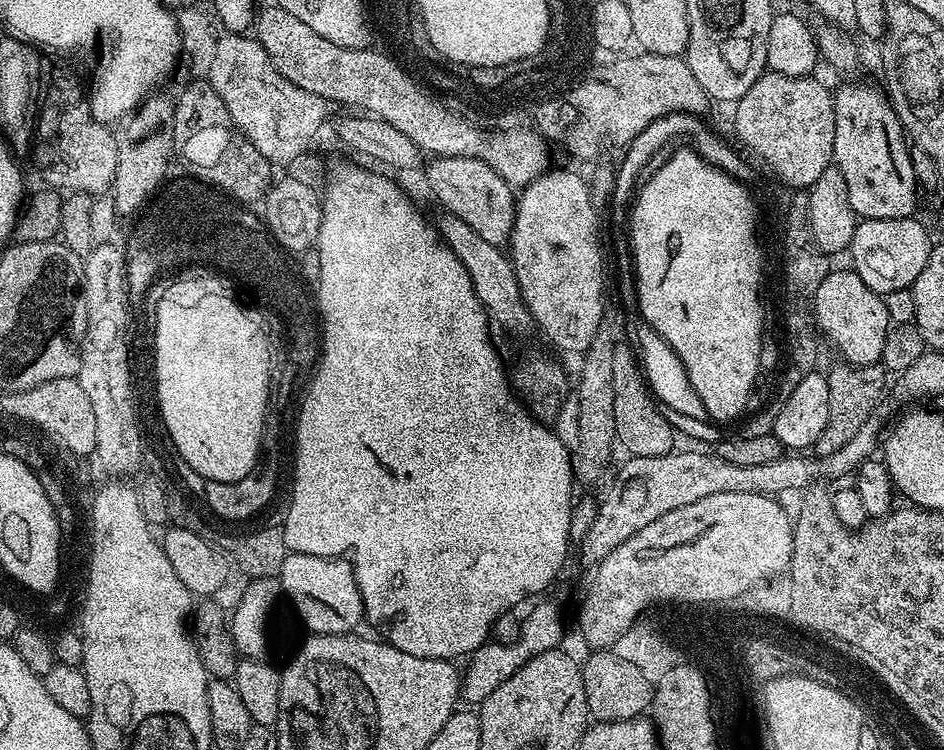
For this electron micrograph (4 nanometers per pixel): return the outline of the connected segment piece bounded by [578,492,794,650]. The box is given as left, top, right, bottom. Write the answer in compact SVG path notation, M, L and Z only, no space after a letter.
M710 494L710 498L702 498L702 502L670 510L662 514L662 518L650 522L650 526L642 526L638 534L624 542L620 551L609 556L607 563L600 569L588 603L583 612L578 614L580 636L588 643L588 648L595 650L598 645L624 634L629 629L632 616L649 601L656 600L656 597L681 596L689 600L703 600L731 596L747 588L753 581L760 580L760 577L782 568L785 560L792 555L794 520L780 502L779 499L762 494Z

